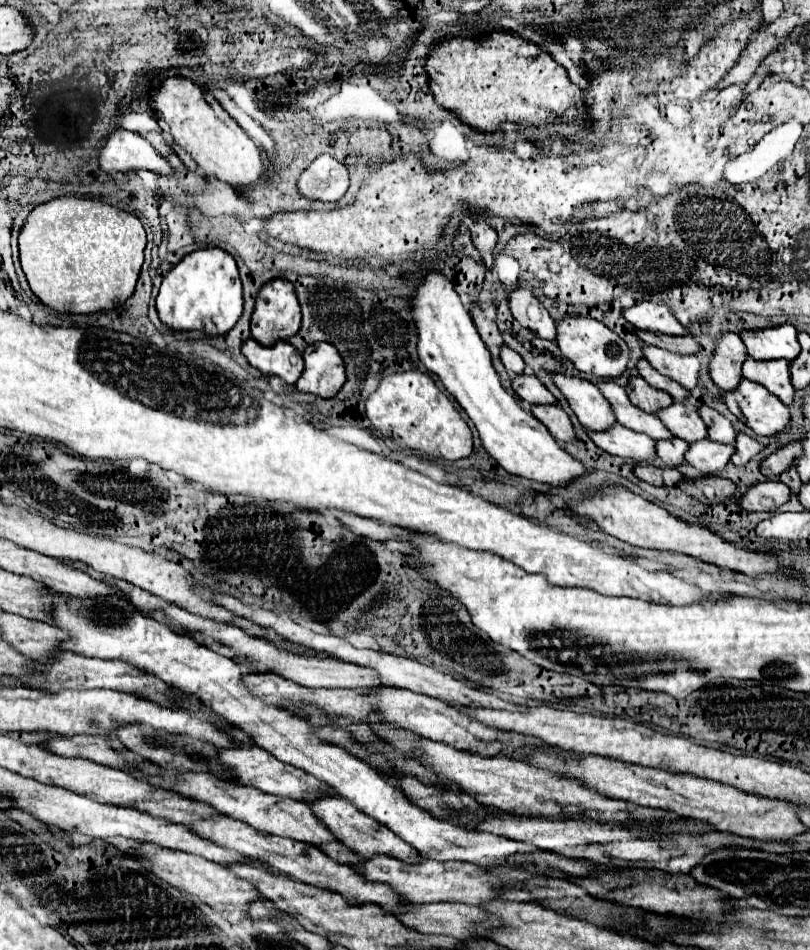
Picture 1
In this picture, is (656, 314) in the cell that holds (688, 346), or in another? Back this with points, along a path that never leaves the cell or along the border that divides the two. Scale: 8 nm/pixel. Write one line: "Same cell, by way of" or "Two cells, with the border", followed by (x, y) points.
Two cells, with the border (636, 330), (652, 331), (653, 333), (664, 333), (667, 335), (685, 334)

